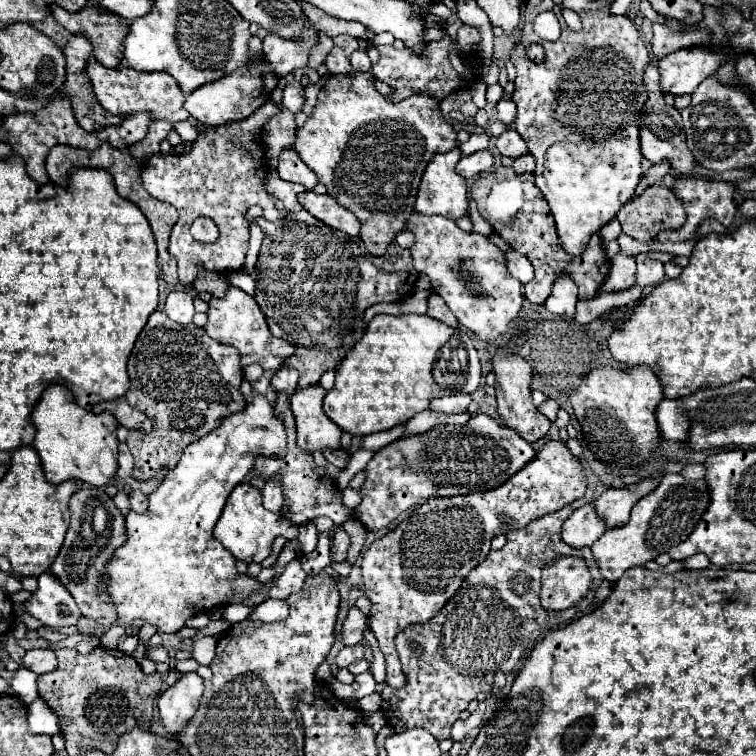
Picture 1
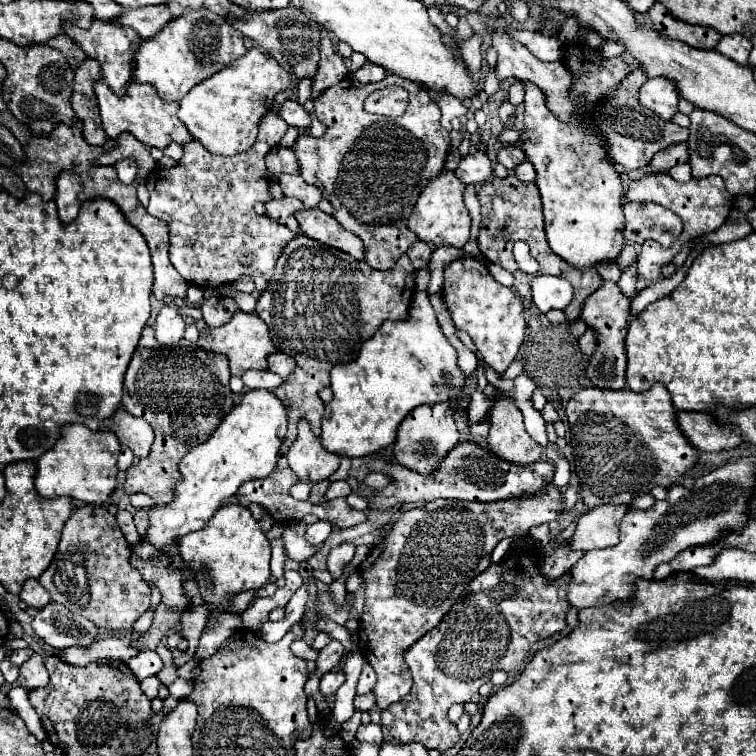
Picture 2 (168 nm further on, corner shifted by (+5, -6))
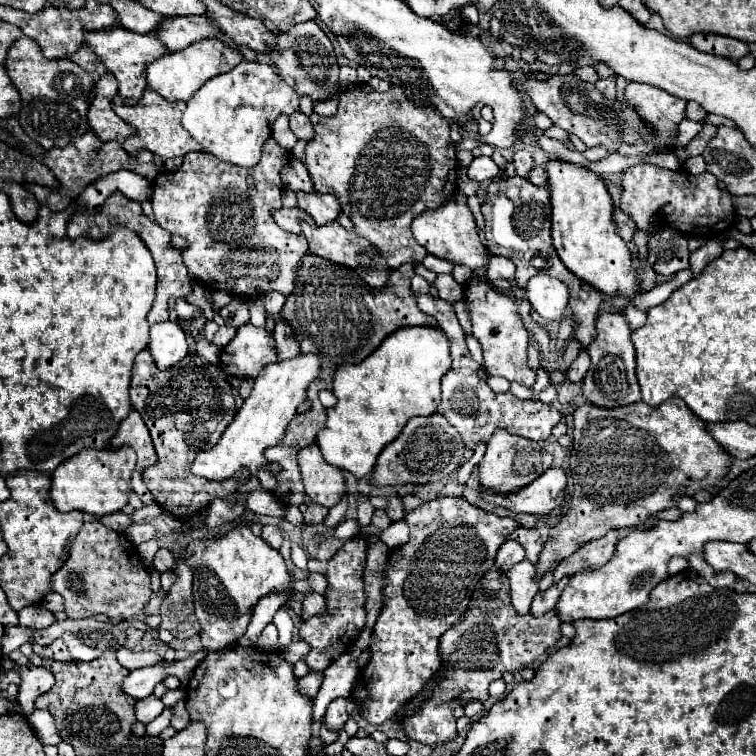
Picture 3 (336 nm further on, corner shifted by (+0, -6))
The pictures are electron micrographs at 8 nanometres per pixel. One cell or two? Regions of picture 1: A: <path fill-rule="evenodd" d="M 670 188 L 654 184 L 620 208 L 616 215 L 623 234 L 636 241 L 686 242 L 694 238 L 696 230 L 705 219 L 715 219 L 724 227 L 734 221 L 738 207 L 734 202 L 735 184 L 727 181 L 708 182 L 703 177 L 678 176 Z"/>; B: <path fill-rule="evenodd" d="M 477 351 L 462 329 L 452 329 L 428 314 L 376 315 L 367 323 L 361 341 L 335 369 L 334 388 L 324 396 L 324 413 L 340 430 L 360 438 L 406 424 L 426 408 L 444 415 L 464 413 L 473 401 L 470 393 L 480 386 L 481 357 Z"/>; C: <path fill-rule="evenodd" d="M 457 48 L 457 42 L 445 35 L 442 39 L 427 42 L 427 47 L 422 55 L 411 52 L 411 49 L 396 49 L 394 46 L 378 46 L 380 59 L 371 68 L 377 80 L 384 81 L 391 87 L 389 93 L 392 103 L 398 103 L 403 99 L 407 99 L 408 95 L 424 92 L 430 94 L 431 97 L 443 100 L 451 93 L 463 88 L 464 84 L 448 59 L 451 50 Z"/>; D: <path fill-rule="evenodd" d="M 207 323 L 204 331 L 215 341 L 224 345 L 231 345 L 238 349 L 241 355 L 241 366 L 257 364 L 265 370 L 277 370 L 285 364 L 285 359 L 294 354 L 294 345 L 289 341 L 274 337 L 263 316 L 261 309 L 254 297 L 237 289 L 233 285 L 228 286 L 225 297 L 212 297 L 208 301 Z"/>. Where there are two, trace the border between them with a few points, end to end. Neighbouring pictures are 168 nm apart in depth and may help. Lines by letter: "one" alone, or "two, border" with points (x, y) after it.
A: two, border (671, 188), (681, 202), (686, 218), (676, 231), (666, 229), (661, 231), (657, 238)
B: two, border (469, 394), (438, 396), (427, 407)
C: one
D: one

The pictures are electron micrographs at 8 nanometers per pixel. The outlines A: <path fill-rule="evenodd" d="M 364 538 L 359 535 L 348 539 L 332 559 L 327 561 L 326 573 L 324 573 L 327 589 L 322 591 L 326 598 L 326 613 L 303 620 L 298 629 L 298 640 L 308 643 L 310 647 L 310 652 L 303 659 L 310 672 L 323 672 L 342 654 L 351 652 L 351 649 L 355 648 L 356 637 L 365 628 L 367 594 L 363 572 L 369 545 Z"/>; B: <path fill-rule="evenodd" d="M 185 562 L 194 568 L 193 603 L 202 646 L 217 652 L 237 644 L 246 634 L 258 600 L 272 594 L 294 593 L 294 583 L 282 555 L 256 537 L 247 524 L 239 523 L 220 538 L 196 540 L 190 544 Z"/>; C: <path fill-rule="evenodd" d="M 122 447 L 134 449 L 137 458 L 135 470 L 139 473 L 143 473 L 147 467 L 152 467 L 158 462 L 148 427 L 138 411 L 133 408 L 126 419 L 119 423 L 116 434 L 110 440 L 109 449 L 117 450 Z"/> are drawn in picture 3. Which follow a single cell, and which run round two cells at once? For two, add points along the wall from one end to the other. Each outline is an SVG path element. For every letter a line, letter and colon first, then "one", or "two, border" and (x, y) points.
A: one
B: one
C: one

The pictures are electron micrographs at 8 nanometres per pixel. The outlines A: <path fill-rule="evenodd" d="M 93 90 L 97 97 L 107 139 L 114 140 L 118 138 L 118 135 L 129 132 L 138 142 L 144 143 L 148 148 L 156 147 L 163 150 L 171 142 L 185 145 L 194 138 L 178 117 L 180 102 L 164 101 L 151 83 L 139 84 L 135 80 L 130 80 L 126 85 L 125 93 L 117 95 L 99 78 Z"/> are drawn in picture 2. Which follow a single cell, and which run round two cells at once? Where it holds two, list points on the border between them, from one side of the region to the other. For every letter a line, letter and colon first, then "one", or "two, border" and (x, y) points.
A: one

